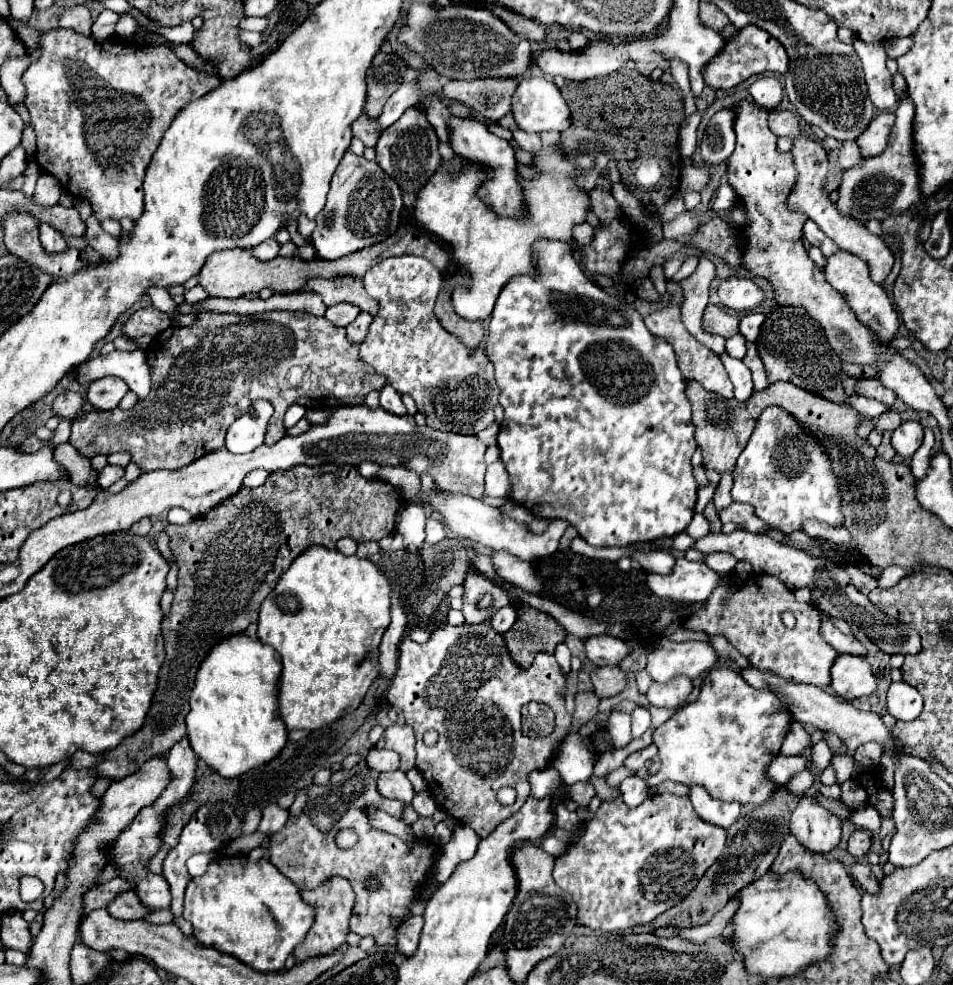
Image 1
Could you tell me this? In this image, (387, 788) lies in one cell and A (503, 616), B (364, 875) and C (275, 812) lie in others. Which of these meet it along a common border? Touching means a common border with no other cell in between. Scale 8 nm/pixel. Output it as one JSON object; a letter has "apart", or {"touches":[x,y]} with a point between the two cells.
{"A":"apart","B":"apart","C":"apart"}

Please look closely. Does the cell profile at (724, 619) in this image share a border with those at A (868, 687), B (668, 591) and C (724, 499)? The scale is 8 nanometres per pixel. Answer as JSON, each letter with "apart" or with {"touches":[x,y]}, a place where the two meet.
{"A":{"touches":[831,671]},"B":{"touches":[712,594]},"C":"apart"}

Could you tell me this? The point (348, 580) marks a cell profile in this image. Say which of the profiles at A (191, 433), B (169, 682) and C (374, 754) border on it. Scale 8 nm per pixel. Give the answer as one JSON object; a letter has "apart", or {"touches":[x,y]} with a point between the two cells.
{"A":"apart","B":{"touches":[287,570]},"C":"apart"}

